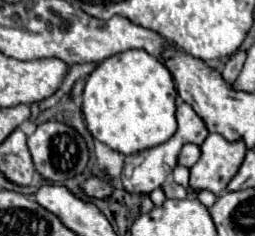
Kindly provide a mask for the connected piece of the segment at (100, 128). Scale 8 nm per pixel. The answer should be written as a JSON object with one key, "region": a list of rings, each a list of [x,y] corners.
{"region":[[[130,49],[104,59],[88,75],[82,113],[94,139],[122,155],[132,155],[156,147],[176,133],[176,95],[172,73],[146,51]]]}

